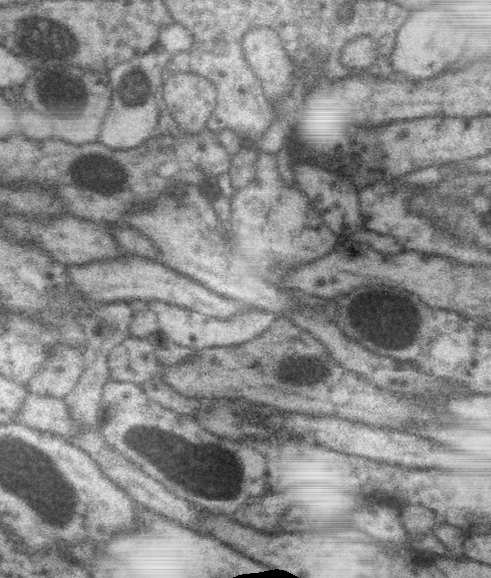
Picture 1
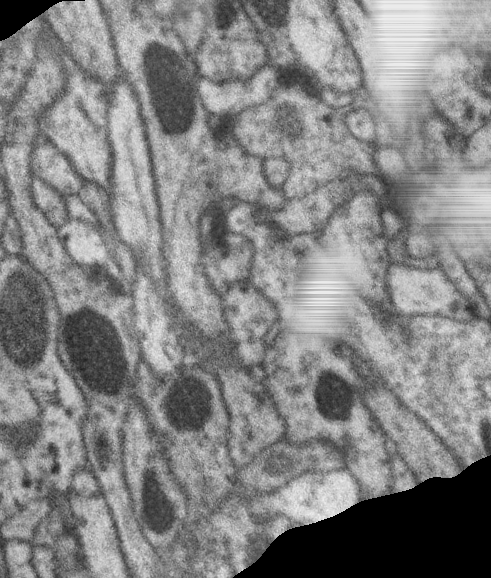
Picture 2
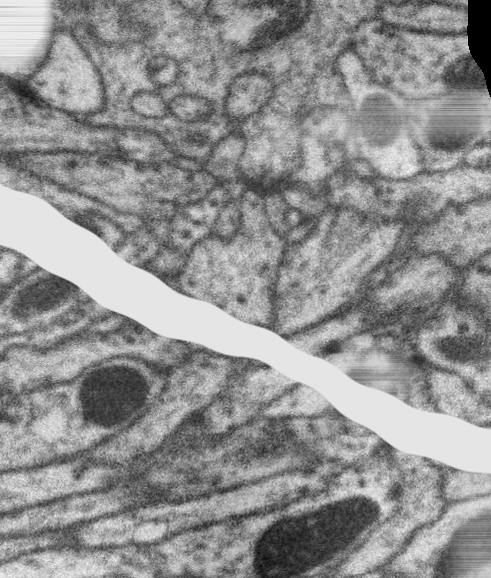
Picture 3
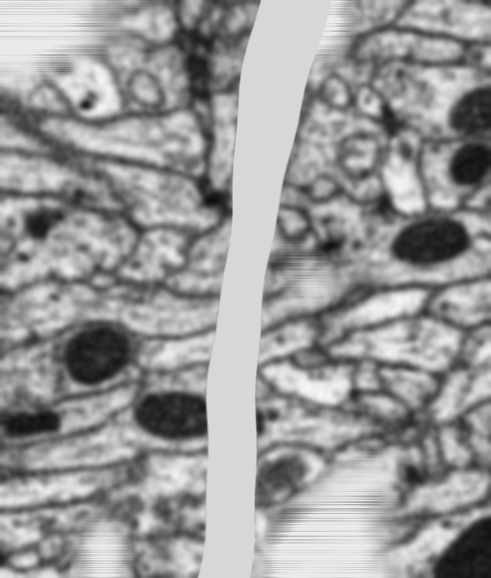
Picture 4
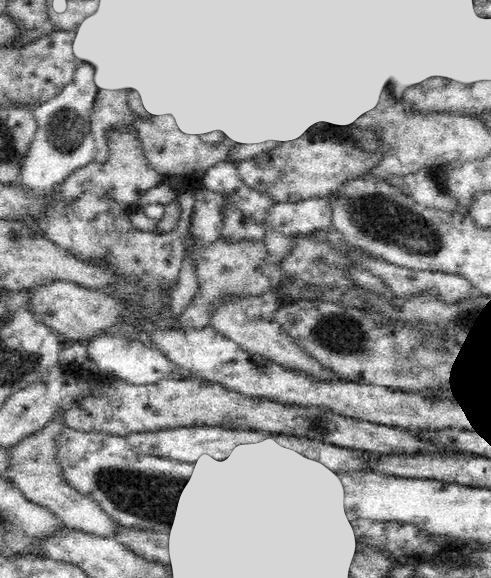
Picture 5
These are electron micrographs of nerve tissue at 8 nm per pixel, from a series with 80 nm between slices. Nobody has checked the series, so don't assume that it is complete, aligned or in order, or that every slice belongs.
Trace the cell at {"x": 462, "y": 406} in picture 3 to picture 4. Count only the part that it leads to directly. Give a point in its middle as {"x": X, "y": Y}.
{"x": 453, "y": 451}

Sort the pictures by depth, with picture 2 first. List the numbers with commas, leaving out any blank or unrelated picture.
2, 4, 1, 3, 5

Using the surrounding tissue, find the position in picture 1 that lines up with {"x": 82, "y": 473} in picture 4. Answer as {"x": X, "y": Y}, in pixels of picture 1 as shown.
{"x": 395, "y": 437}

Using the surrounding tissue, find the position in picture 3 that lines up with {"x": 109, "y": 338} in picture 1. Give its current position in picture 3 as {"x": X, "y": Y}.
{"x": 404, "y": 372}

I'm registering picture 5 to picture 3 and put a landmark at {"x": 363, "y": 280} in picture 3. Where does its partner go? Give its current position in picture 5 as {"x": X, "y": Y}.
{"x": 99, "y": 283}

